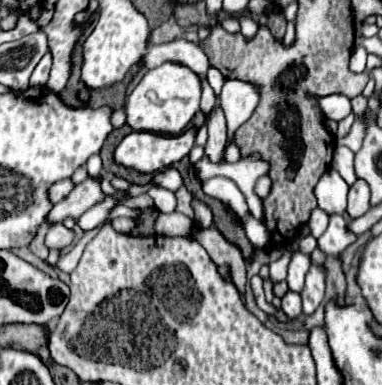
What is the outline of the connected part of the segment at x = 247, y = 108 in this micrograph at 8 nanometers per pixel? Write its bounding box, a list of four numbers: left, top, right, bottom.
[219,79,259,147]

